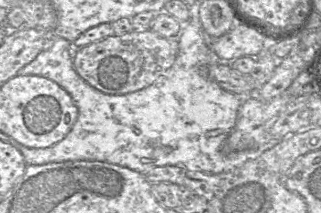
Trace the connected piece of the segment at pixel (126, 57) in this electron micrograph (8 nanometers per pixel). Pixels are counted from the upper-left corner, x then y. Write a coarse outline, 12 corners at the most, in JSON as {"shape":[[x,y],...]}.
{"shape":[[131,31],[75,49],[97,90],[124,95],[174,64],[178,38]]}

